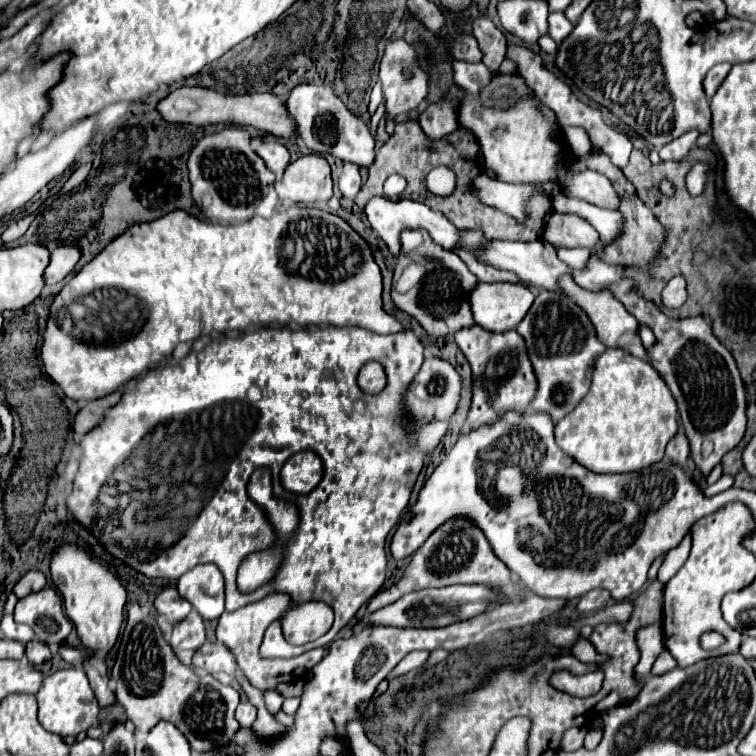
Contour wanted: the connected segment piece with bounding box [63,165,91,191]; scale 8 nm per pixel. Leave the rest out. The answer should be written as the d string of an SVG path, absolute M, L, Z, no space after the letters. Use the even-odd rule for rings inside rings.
M81 165L81 167L77 167L75 171L73 171L73 175L65 181L65 185L63 185L63 189L65 191L69 191L69 189L73 189L75 185L79 185L85 177L87 177L87 173L89 173L89 169L91 169L91 165Z

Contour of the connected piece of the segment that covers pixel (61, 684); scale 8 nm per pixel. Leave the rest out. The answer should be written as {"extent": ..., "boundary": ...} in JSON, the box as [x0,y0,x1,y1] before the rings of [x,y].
{"extent":[37,667,99,737],"boundary":[[[69,667],[69,669],[61,669],[61,671],[55,671],[53,675],[49,675],[45,679],[41,691],[37,693],[37,701],[39,701],[41,725],[47,731],[57,733],[61,737],[79,735],[81,731],[87,731],[95,723],[97,713],[99,713],[97,697],[93,693],[93,689],[89,687],[83,667]]]}

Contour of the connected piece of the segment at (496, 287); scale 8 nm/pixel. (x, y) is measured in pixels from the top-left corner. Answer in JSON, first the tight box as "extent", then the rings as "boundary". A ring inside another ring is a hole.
{"extent":[469,283,535,331],"boundary":[[[481,283],[469,293],[475,323],[489,331],[515,329],[533,305],[535,295],[521,283]]]}

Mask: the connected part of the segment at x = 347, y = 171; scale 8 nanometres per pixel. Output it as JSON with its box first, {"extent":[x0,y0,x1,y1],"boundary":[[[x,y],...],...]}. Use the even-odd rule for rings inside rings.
{"extent":[339,163,361,199],"boundary":[[[345,163],[341,169],[341,175],[339,175],[339,191],[343,193],[343,197],[353,199],[359,189],[361,189],[359,167],[355,163]]]}

